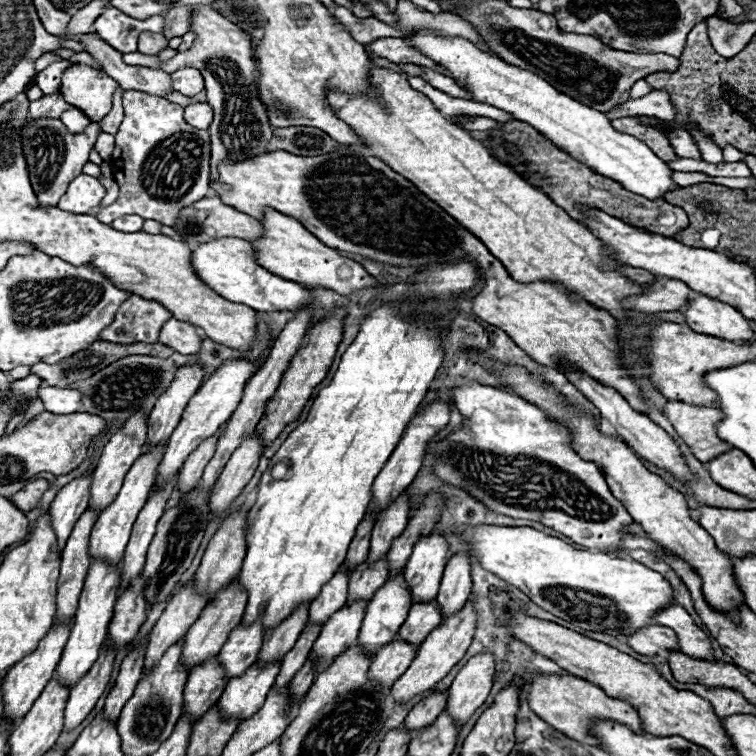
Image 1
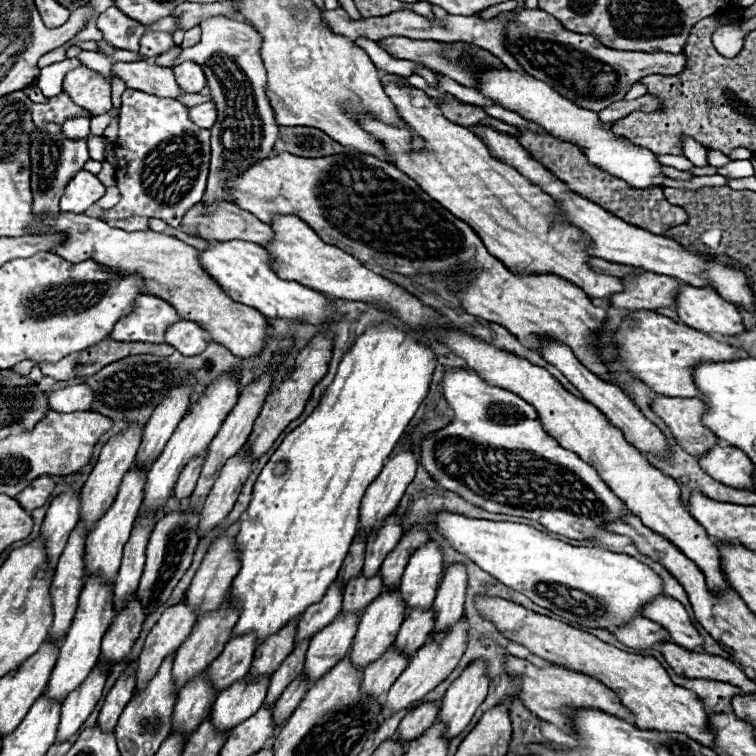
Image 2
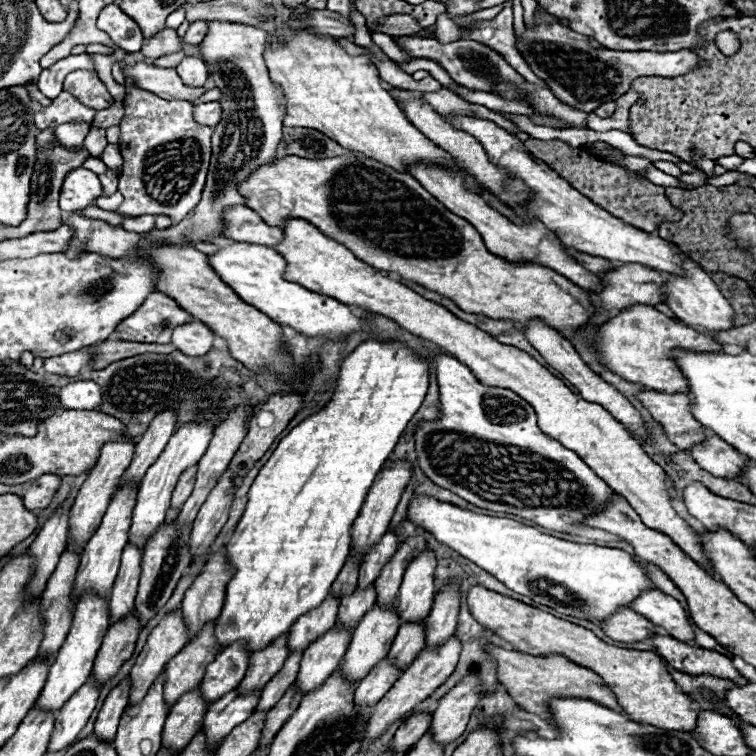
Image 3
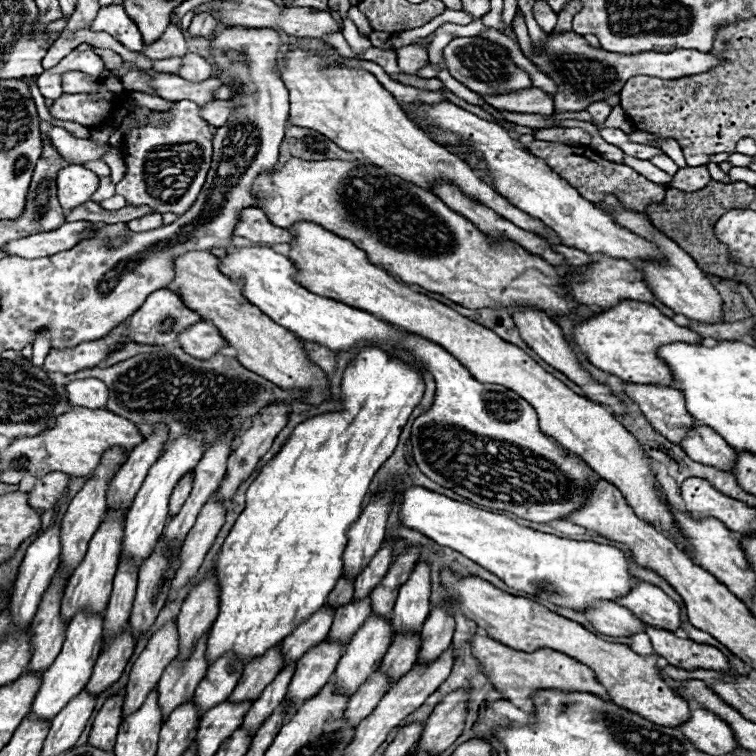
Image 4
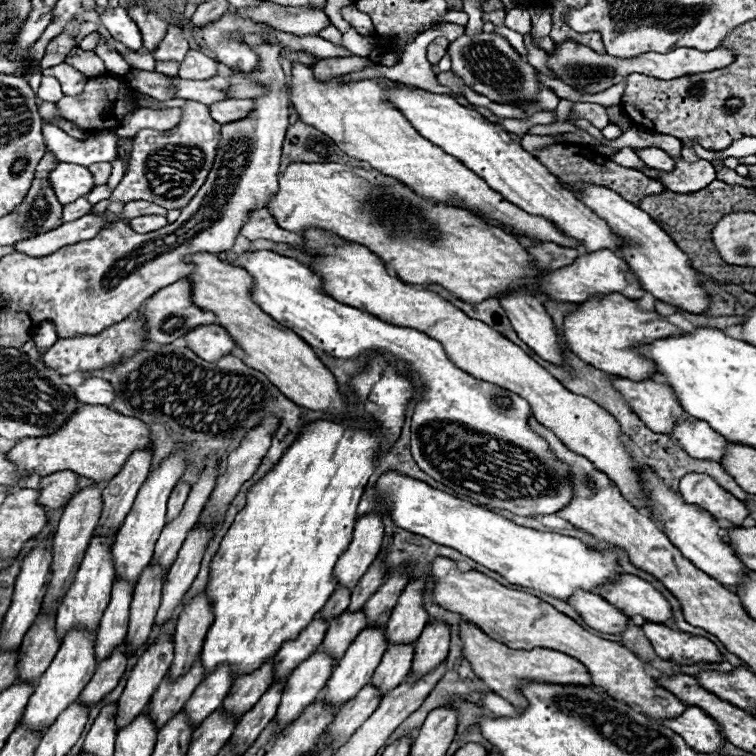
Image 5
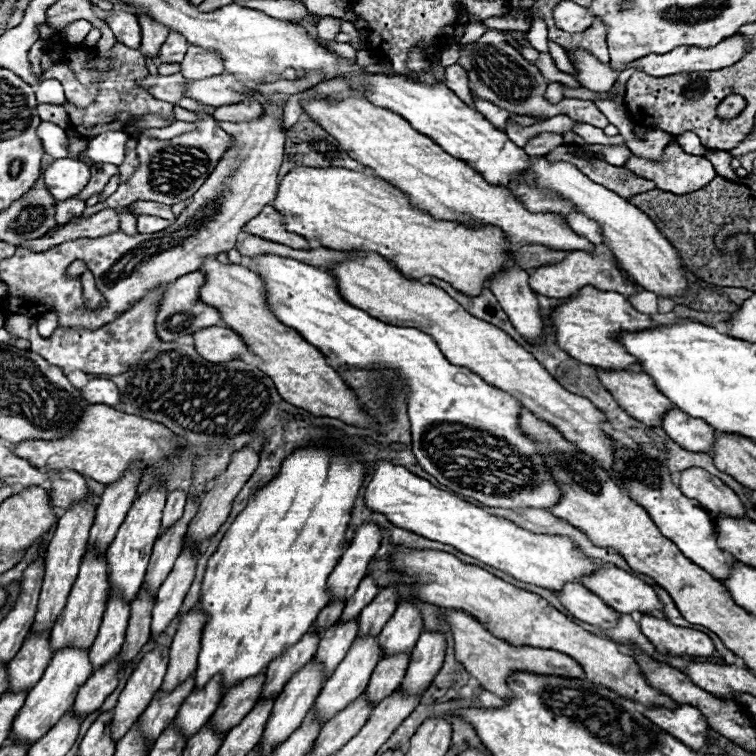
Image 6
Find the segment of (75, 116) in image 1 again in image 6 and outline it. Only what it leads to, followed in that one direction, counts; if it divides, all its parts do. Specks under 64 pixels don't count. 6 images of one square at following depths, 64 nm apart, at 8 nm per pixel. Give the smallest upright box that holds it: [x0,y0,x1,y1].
[36,122,130,166]

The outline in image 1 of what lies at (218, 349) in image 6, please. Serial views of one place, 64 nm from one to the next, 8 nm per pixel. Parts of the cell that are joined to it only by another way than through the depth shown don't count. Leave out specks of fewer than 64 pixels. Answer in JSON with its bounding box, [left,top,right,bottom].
[158,318,202,354]

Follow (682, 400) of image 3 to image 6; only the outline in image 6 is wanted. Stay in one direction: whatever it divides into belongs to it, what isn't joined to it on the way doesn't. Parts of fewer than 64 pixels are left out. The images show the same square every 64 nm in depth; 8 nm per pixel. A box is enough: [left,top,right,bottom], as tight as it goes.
[598,370,676,428]

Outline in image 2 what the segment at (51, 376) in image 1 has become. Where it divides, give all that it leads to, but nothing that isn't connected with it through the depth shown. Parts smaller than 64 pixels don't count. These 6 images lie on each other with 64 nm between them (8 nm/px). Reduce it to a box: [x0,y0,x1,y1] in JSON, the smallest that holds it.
[36,356,74,382]

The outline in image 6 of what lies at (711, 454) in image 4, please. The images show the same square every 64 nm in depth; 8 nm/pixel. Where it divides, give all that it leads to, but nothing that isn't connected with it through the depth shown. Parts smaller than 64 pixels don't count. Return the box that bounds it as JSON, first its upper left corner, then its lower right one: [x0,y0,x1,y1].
[664,408,716,454]

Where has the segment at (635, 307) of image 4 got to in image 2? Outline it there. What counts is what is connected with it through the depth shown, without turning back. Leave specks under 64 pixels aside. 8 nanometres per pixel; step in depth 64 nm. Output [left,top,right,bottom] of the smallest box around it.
[614,310,740,398]

